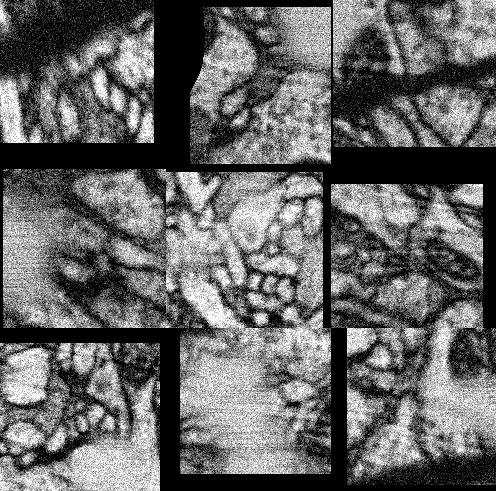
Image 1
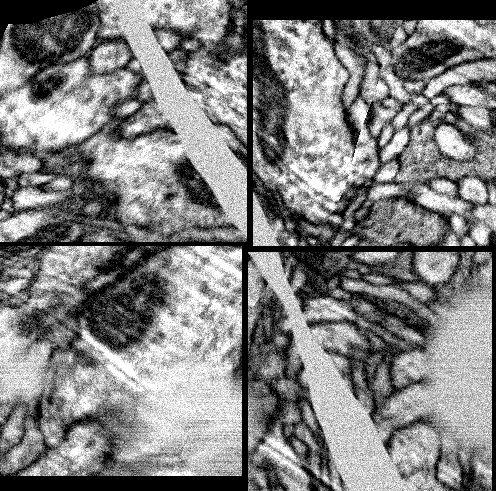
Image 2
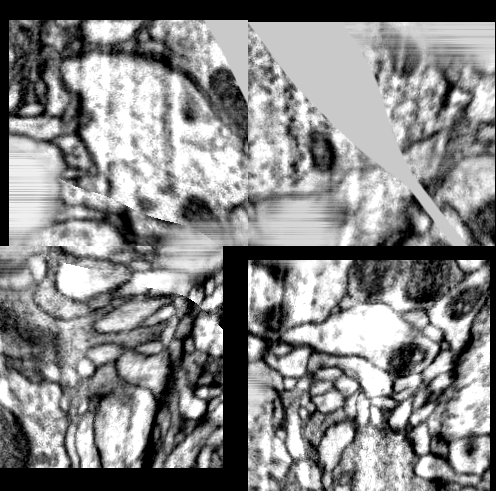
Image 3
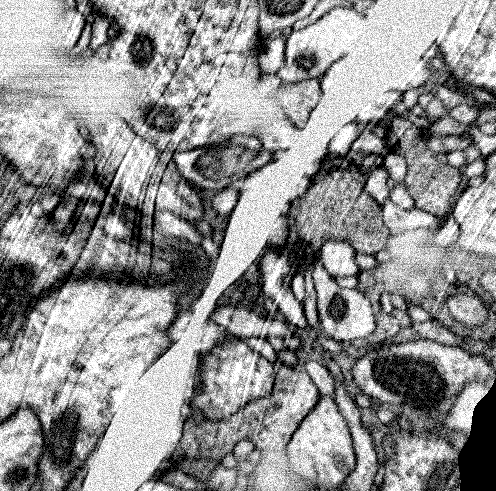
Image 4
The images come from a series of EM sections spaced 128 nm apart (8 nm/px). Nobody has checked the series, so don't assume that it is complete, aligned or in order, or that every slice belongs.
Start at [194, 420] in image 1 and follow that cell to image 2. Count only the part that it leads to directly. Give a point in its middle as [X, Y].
[380, 117]

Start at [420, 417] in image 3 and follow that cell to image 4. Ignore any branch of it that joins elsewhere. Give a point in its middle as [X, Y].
[280, 134]

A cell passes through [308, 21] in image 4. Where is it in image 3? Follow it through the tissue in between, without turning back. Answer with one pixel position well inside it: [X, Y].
[417, 320]

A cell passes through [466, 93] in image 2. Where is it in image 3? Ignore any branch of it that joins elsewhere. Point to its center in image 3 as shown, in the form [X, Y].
[332, 401]

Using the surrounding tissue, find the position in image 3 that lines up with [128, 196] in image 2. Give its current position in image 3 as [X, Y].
[410, 205]

